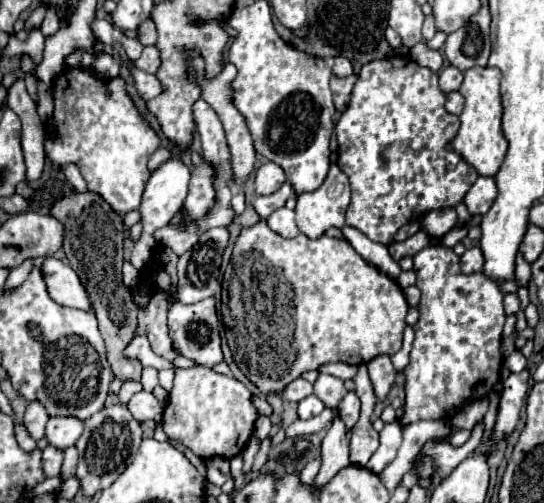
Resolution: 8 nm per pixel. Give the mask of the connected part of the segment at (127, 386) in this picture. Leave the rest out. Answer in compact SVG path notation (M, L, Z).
M128 380L128 382L124 382L124 384L122 384L122 390L118 392L118 398L120 398L120 402L122 402L122 404L128 404L128 400L130 400L136 392L140 392L140 390L142 390L142 384L140 384L140 382Z

